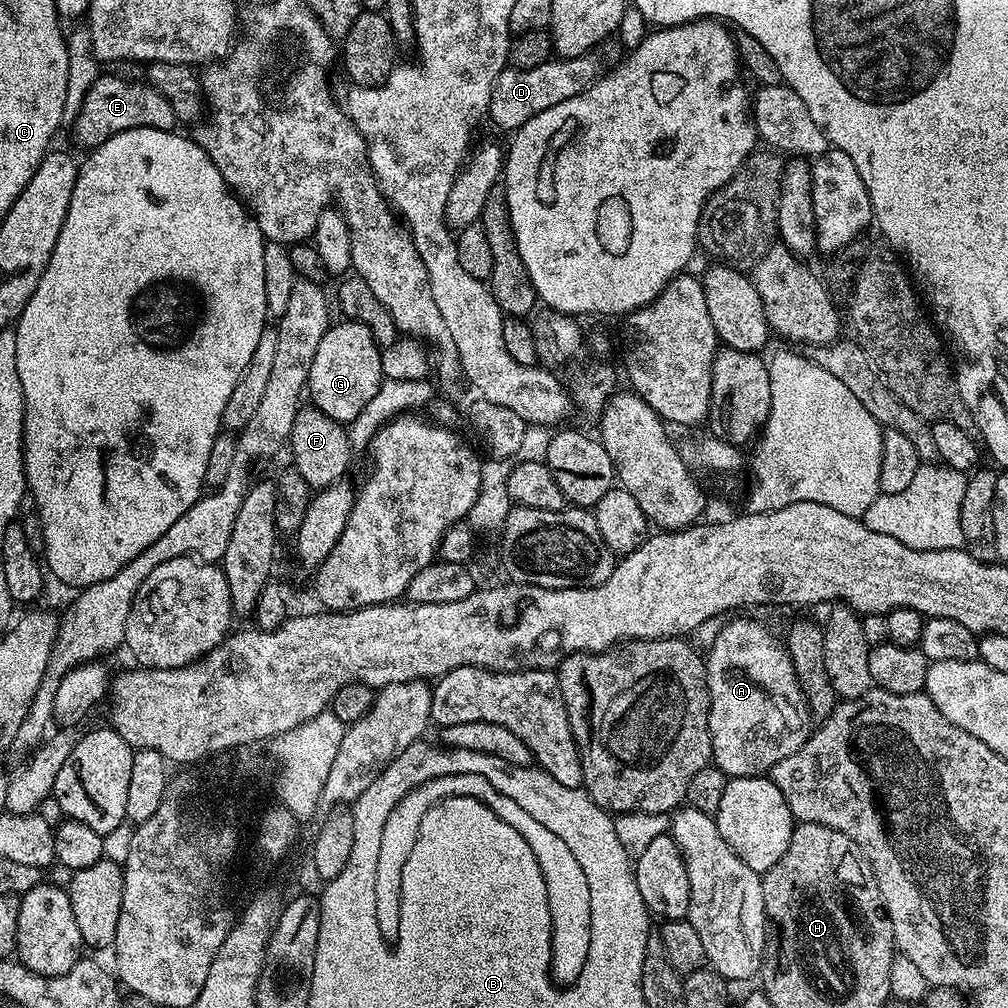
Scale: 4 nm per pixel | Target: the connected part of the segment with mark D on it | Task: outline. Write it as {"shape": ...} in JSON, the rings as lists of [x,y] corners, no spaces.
{"shape":[[[609,38],[584,56],[575,56],[569,60],[553,58],[547,60],[542,66],[534,66],[534,70],[522,70],[521,68],[505,67],[498,74],[496,85],[492,91],[492,97],[488,103],[487,115],[500,128],[515,130],[530,122],[542,110],[550,110],[558,106],[566,98],[574,98],[574,94],[582,94],[595,80],[602,79],[607,72],[612,71],[626,55],[626,47],[617,38]]]}

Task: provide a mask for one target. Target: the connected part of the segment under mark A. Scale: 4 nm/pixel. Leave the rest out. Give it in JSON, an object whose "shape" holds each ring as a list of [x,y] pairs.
{"shape":[[[732,620],[712,640],[712,649],[706,652],[706,671],[708,673],[708,697],[710,698],[710,710],[708,711],[708,725],[710,726],[710,742],[712,743],[712,760],[715,767],[720,768],[728,777],[734,776],[758,776],[767,773],[775,764],[781,764],[790,754],[794,754],[810,735],[808,720],[808,700],[796,679],[796,671],[792,665],[792,658],[788,655],[788,649],[783,643],[776,644],[776,640],[756,620]]]}

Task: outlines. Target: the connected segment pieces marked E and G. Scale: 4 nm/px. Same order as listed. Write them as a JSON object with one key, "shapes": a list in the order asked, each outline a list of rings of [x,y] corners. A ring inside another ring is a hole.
{"shapes":[[[[104,74],[94,82],[94,86],[90,86],[86,98],[82,98],[82,106],[76,119],[71,121],[70,128],[84,150],[91,150],[102,146],[102,142],[106,142],[114,134],[122,134],[126,130],[153,128],[171,132],[177,124],[174,106],[170,106],[167,98],[151,84]]],[[[347,318],[329,323],[326,334],[322,334],[322,342],[318,342],[318,350],[314,354],[314,362],[310,362],[307,395],[312,395],[311,407],[322,410],[339,424],[349,425],[366,402],[378,394],[385,376],[382,370],[382,349],[374,342],[374,334],[362,326],[362,322],[354,322]]]]}

